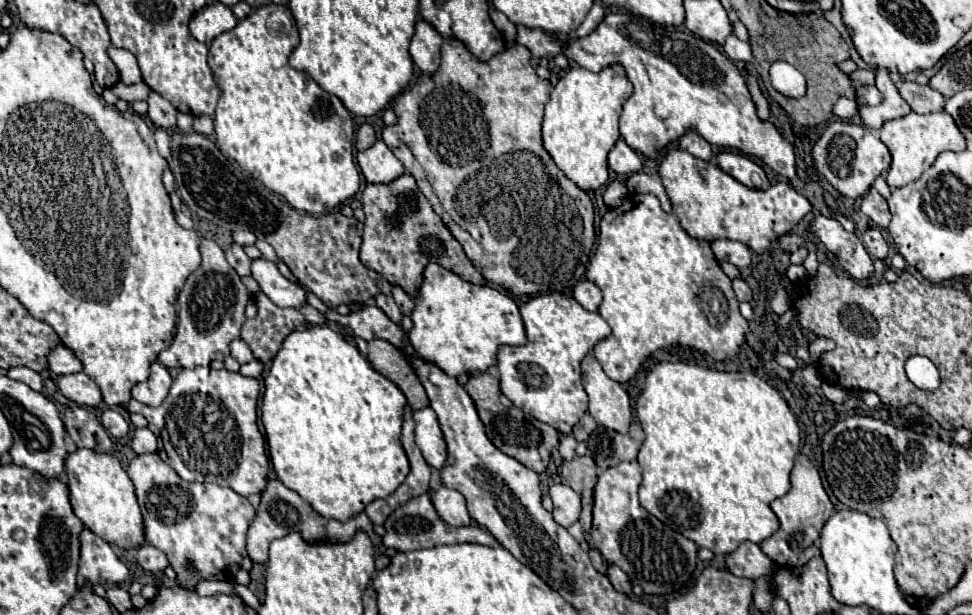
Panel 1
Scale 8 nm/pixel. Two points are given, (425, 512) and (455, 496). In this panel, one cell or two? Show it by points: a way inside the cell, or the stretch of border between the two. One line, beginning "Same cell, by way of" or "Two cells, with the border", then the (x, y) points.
Two cells, with the border (443, 486), (432, 494), (432, 502), (439, 517), (449, 523), (449, 525), (457, 527), (469, 526), (473, 521)

